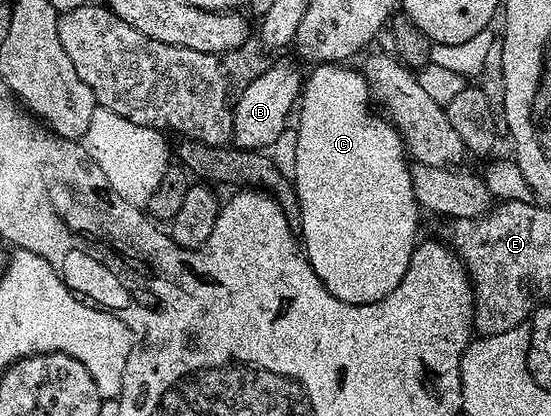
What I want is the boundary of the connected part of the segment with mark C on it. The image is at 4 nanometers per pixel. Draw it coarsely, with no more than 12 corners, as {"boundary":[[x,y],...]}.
{"boundary":[[348,65],[298,100],[308,264],[373,303],[418,242],[403,137]]}

